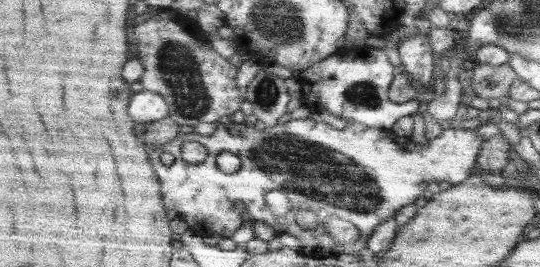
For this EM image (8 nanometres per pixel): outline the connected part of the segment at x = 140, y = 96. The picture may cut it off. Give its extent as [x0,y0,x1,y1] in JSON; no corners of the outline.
[131,90,171,124]

